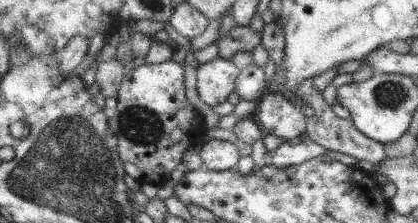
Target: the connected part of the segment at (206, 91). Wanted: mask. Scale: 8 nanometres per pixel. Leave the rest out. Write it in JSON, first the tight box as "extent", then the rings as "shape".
{"extent":[196,57,240,107],"shape":[[[219,57],[201,64],[196,70],[198,97],[211,107],[227,102],[235,90],[240,69],[231,60]]]}

